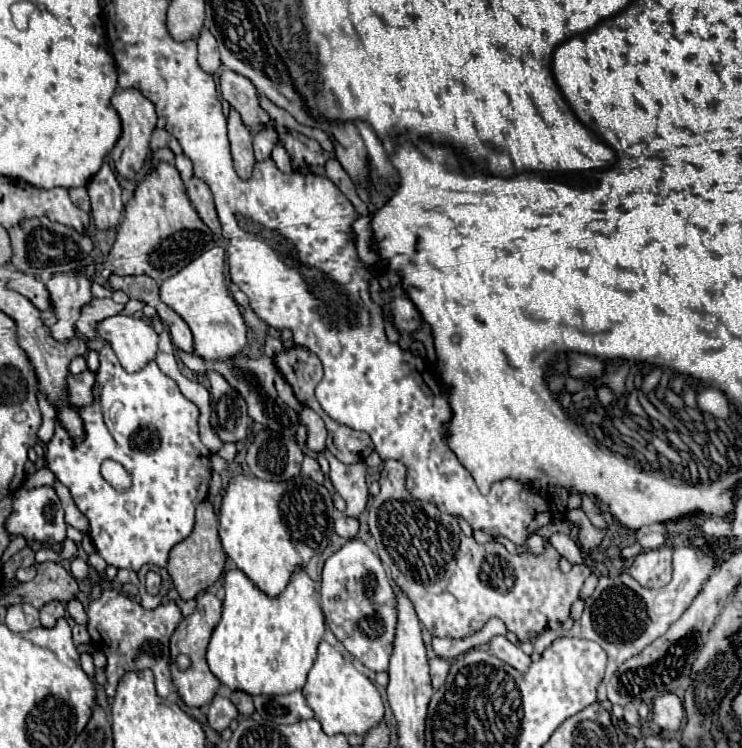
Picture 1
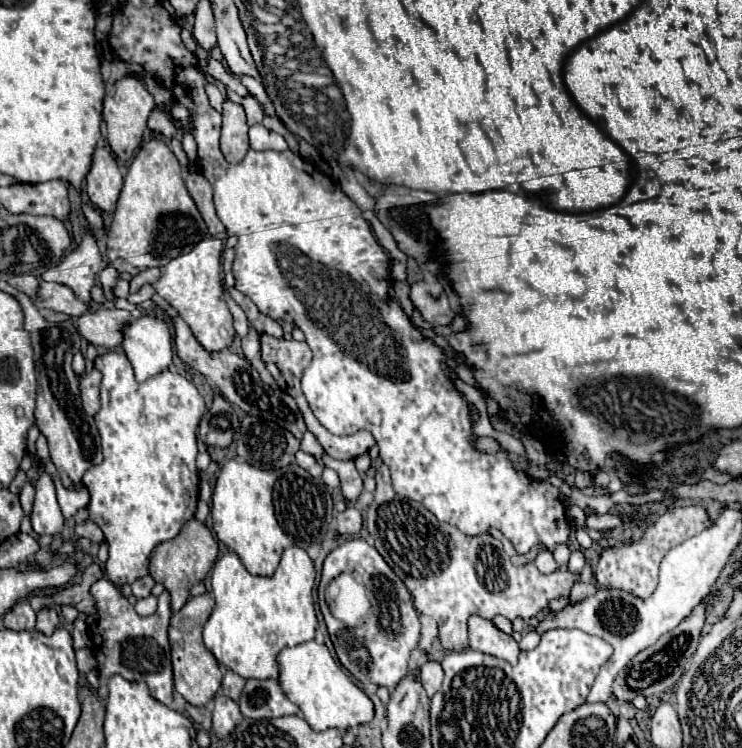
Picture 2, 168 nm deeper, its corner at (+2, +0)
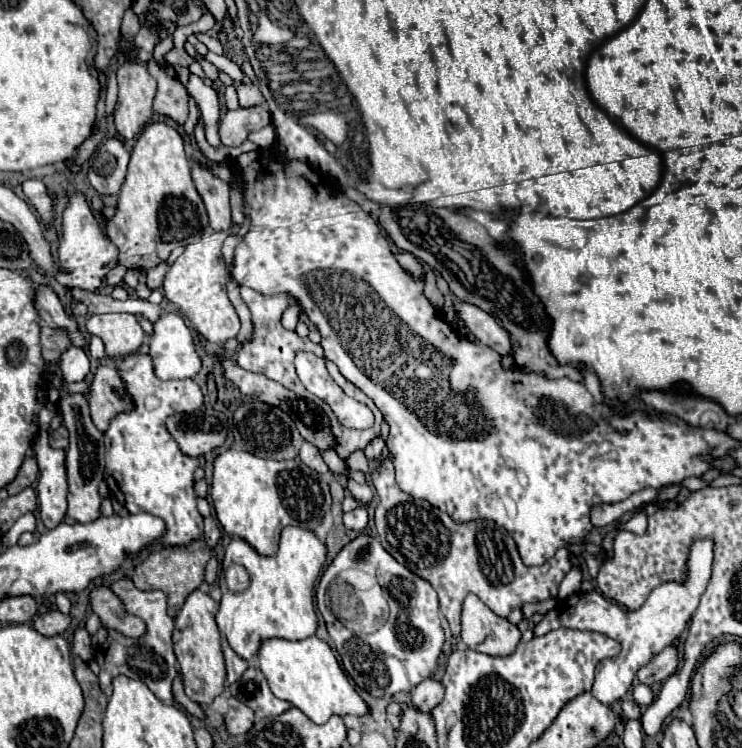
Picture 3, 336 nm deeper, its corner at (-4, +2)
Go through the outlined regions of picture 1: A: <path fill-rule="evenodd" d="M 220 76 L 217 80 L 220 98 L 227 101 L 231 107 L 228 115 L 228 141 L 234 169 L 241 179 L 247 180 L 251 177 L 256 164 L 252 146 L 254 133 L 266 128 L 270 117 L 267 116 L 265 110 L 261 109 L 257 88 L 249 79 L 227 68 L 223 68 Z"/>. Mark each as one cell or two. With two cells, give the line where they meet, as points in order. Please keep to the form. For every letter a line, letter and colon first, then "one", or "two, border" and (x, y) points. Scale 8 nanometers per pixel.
A: two, border (231, 107), (234, 108), (241, 120), (253, 133)

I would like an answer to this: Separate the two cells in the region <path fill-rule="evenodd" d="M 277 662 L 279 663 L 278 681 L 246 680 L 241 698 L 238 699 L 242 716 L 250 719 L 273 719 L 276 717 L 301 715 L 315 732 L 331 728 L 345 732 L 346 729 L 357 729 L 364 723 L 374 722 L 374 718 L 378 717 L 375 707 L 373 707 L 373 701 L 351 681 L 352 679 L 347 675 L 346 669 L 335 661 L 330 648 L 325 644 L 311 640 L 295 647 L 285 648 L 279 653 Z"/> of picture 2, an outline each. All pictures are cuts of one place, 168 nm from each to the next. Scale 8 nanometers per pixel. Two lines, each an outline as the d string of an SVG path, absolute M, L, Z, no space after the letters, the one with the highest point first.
M314 640L301 643L295 647L285 648L279 653L277 662L279 663L279 685L285 692L287 699L300 709L300 715L305 718L308 725L315 732L325 731L326 729L336 728L342 732L346 729L359 728L361 725L374 722L378 717L375 712L373 701L363 692L347 675L348 672L340 663L333 658L325 644Z
M248 679L238 699L241 714L250 719L273 719L300 715L300 709L287 699L275 680Z

